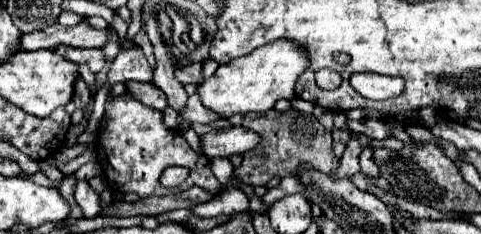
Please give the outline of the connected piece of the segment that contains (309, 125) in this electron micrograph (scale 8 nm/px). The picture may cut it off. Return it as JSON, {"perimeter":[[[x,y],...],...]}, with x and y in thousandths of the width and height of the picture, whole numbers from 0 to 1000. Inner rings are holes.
{"perimeter":[[[574,466],[549,483],[516,483],[507,500],[503,543],[516,560],[528,560],[545,585],[541,620],[532,637],[520,637],[507,654],[507,688],[499,714],[486,722],[486,756],[503,782],[516,782],[524,799],[553,791],[565,756],[603,756],[607,731],[624,739],[624,705],[640,697],[653,722],[669,739],[690,739],[703,722],[707,679],[690,654],[690,585],[686,560],[674,551],[649,483],[624,483],[624,474],[595,474],[578,483]]]}

